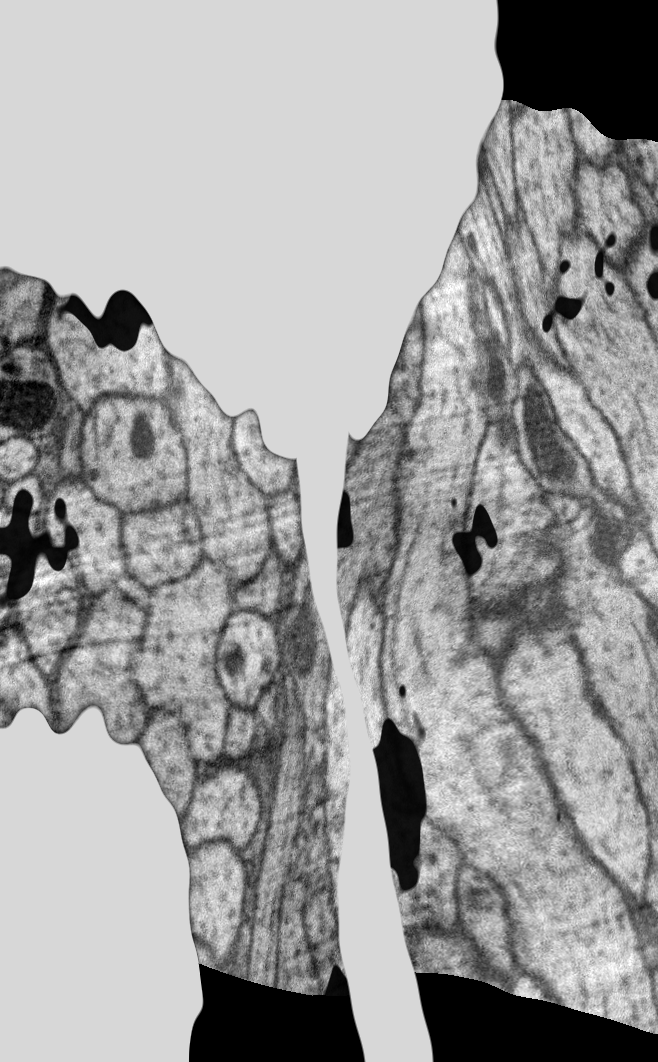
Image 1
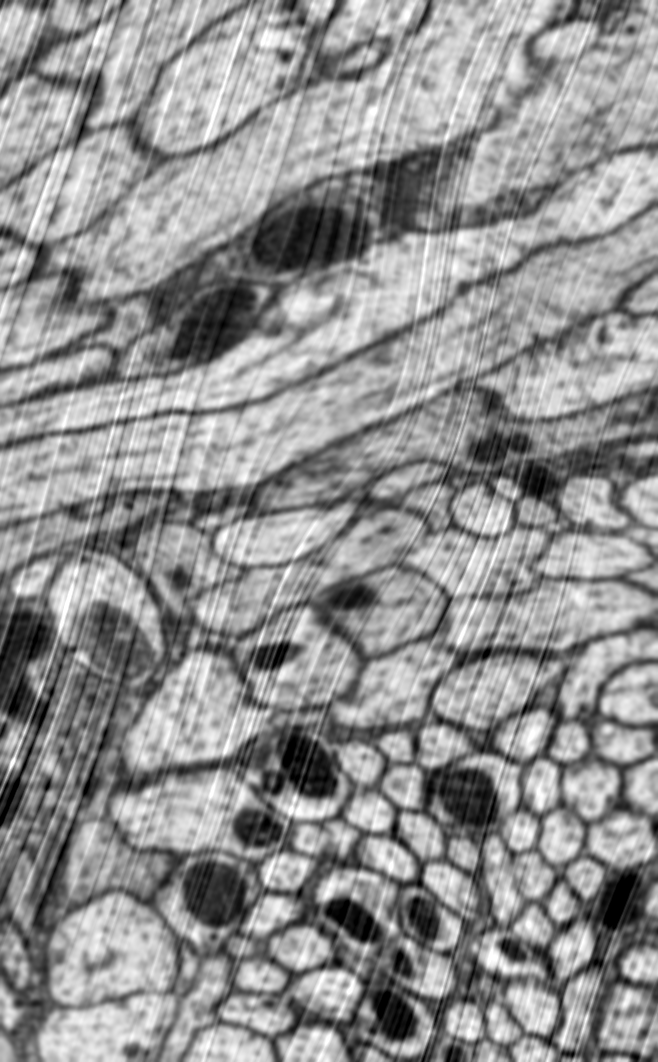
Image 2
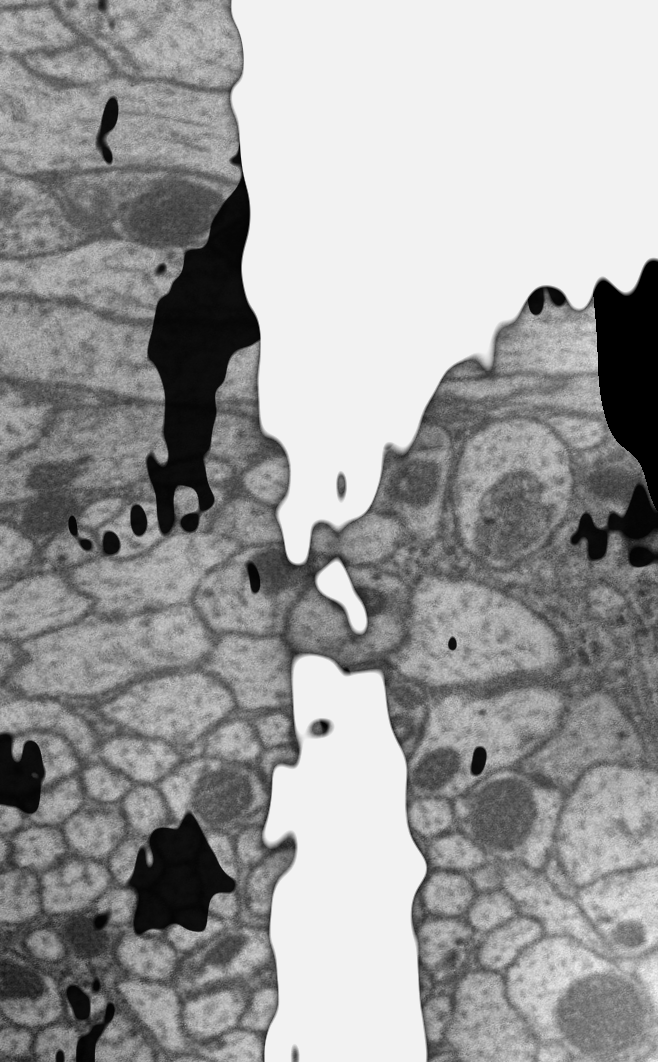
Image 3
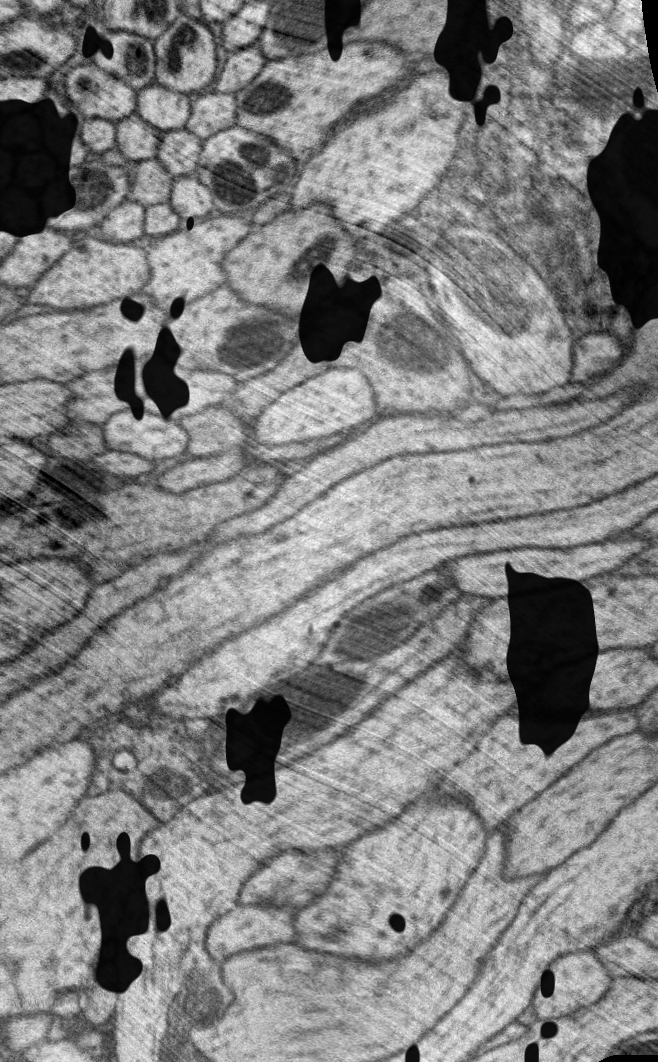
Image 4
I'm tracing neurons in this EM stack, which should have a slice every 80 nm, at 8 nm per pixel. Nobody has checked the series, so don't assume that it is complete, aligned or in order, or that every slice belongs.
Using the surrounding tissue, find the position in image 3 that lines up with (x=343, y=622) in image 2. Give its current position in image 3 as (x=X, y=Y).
(x=279, y=589)

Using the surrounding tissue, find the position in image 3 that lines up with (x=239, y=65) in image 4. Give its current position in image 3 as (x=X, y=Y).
(x=428, y=823)

